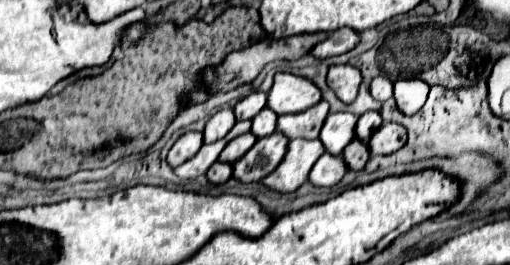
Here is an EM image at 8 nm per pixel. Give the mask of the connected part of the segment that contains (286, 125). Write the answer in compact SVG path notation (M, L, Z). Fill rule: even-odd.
M320 100L316 106L308 108L306 112L278 116L278 130L284 136L288 136L290 140L292 138L314 140L314 138L318 138L326 116L328 116L328 104L326 104L326 100Z

